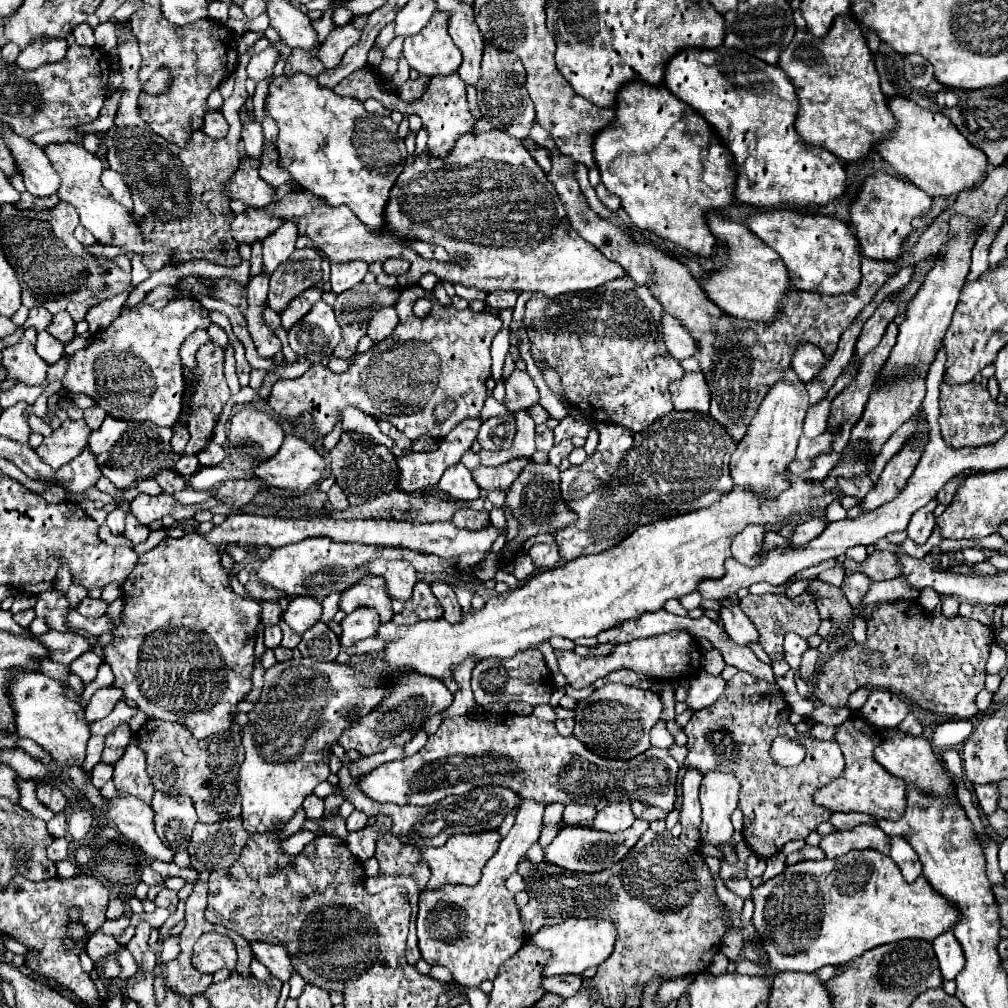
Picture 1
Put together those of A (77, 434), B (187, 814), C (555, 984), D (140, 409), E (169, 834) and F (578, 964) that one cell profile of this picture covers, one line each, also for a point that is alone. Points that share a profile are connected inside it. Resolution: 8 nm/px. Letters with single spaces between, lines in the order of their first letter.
A
B E
C
D
F

